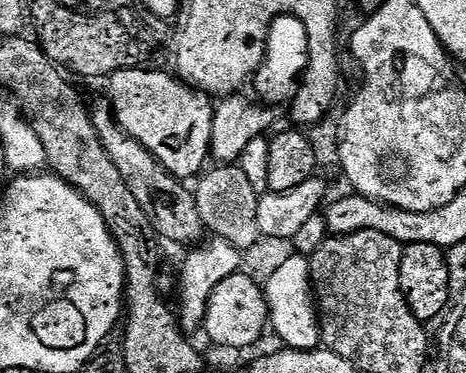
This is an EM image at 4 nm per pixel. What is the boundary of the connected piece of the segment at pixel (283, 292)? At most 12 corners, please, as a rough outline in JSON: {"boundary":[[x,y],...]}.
{"boundary":[[308,256],[265,282],[269,327],[284,348],[320,346]]}

